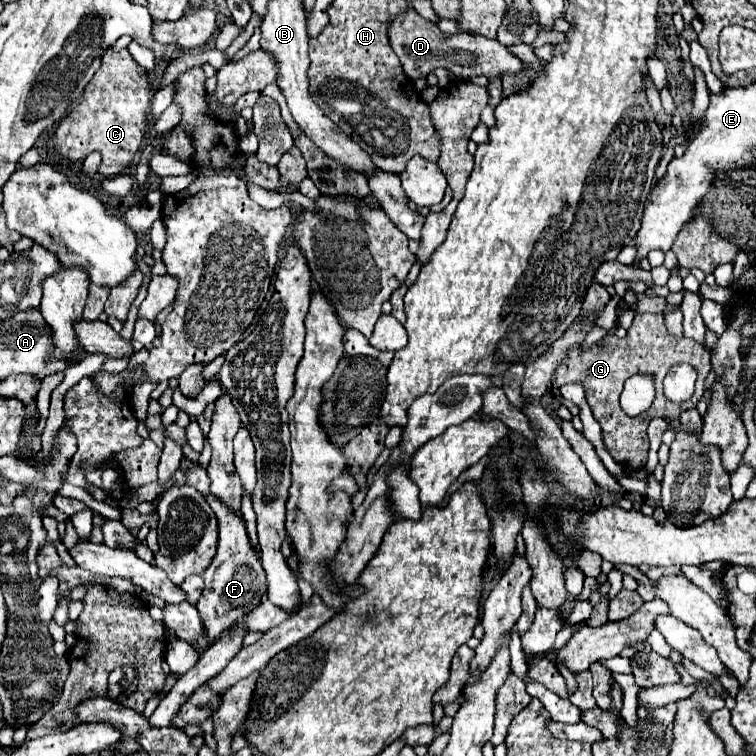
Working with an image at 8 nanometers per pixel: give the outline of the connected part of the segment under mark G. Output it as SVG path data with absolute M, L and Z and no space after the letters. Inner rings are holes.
M635 314L633 326L627 330L625 338L604 338L587 349L582 349L582 344L573 346L569 360L565 360L557 372L555 372L555 382L557 386L569 384L569 382L583 382L585 384L585 398L587 404L591 406L591 412L595 420L601 424L601 436L603 444L613 456L613 460L621 466L631 466L633 470L643 468L647 464L647 452L649 452L649 438L647 438L647 426L653 418L667 418L667 420L677 420L681 412L695 408L697 402L703 398L705 392L705 378L711 372L711 354L705 350L703 344L695 340L673 340L663 324L661 314ZM687 362L697 370L697 386L695 386L695 396L689 402L683 404L673 404L665 398L663 394L663 378L667 372L675 366ZM637 372L647 372L655 374L655 384L657 384L657 396L651 404L651 408L641 414L641 416L627 416L621 406L619 406L619 394L623 390L625 378L637 374Z

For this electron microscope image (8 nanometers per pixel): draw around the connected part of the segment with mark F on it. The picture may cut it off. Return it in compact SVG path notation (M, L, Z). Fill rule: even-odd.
M183 456L181 470L185 472L185 478L187 478L185 484L197 488L205 496L207 504L213 508L213 512L217 514L217 520L219 520L217 554L215 554L213 562L207 566L207 570L203 572L205 588L197 602L197 610L201 614L203 624L207 624L207 632L211 632L211 636L215 636L215 632L223 632L223 628L229 628L243 614L243 610L255 608L255 604L259 604L263 600L263 596L267 594L267 578L265 578L265 570L261 564L261 556L251 544L251 538L247 534L247 526L243 522L241 512L229 508L217 496L211 494L207 470L201 468L197 462Z

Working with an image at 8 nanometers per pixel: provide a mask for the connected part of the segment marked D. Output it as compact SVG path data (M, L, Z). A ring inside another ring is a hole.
M409 8L409 12L403 12L403 16L397 16L391 22L389 40L393 52L399 56L403 70L411 80L417 80L421 76L425 78L429 72L437 68L447 68L457 78L473 78L473 76L503 78L507 74L519 74L525 68L525 64L497 40L479 34L465 34L465 32L445 36L439 32L437 24L427 22L413 8Z

